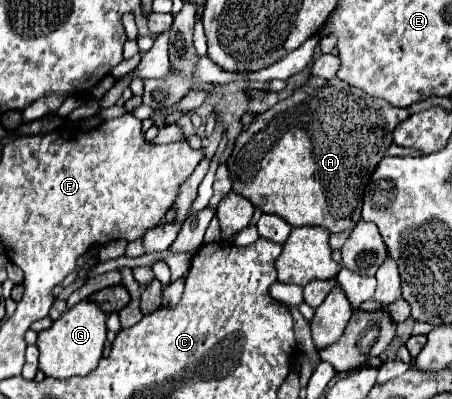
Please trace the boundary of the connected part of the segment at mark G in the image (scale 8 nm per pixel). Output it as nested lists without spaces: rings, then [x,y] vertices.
[[[85,300],[75,304],[53,322],[49,330],[43,330],[37,338],[39,348],[39,370],[51,378],[71,378],[71,376],[87,376],[97,368],[97,362],[103,356],[103,344],[107,340],[107,314],[99,310],[97,304]]]

